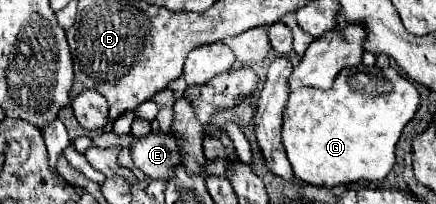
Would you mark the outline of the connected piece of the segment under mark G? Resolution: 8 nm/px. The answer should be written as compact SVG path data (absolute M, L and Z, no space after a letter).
M358 65L344 69L328 91L302 87L290 93L284 115L282 115L282 145L286 157L294 169L294 175L302 181L318 187L350 185L358 181L376 183L382 181L396 161L396 143L402 129L414 117L420 107L420 93L412 81L398 75L394 69L376 69Z

